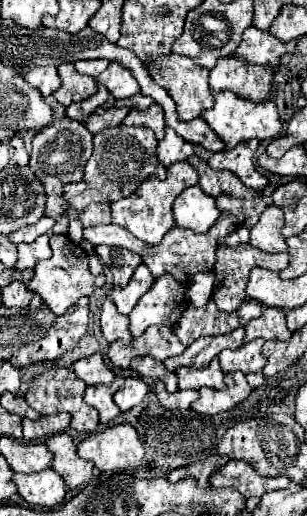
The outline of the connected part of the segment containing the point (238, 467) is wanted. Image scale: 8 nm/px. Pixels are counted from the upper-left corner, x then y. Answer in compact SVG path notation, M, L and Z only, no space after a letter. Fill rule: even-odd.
M229 461L223 469L211 475L211 489L237 489L245 499L261 497L269 491L285 489L289 479L263 477L247 461Z

